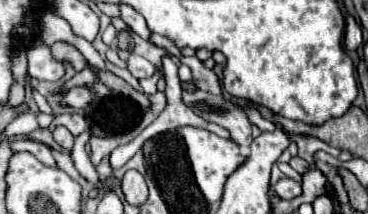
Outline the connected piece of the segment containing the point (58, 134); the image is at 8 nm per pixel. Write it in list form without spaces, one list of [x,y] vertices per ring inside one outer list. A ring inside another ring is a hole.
[[[57,126],[55,130],[53,130],[53,138],[55,138],[55,142],[63,148],[63,150],[71,150],[73,148],[73,134],[65,128],[65,126]]]

